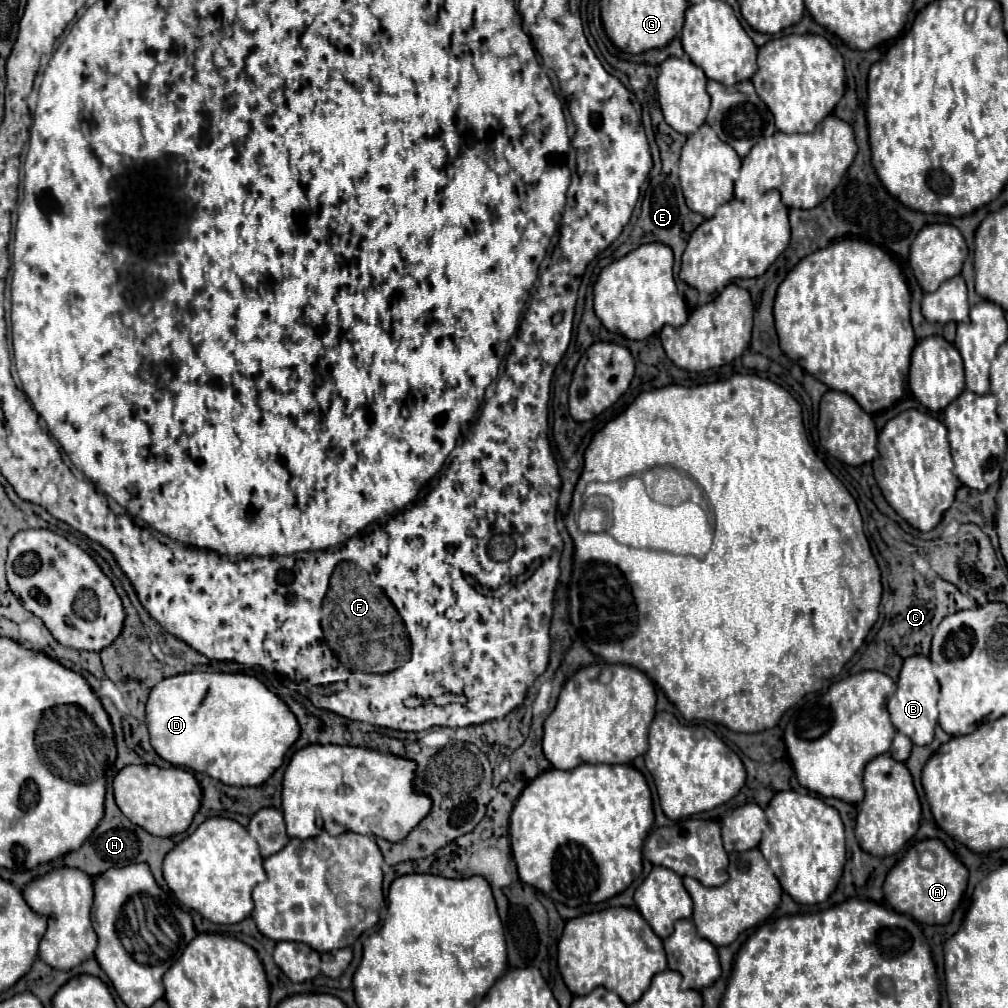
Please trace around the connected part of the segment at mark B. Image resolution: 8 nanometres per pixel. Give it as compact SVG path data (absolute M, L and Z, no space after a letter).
M909 656L899 672L897 692L889 698L887 710L891 714L893 726L911 738L913 744L925 746L933 740L935 724L937 724L937 698L939 698L939 682L933 674L933 664L927 656Z

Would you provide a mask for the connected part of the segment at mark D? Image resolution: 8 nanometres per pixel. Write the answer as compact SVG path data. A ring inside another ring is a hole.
M189 672L189 674L177 674L171 678L163 678L157 686L153 686L149 700L147 700L147 728L151 734L151 746L155 748L155 752L163 760L167 760L175 766L185 766L185 768L209 774L209 776L213 776L213 778L217 778L229 786L259 786L259 784L263 784L281 766L285 752L299 738L299 724L295 720L295 714L287 708L287 704L281 698L277 698L273 692L269 692L255 676L229 674L229 672ZM201 684L207 684L207 692L203 694L203 698L201 698Z

